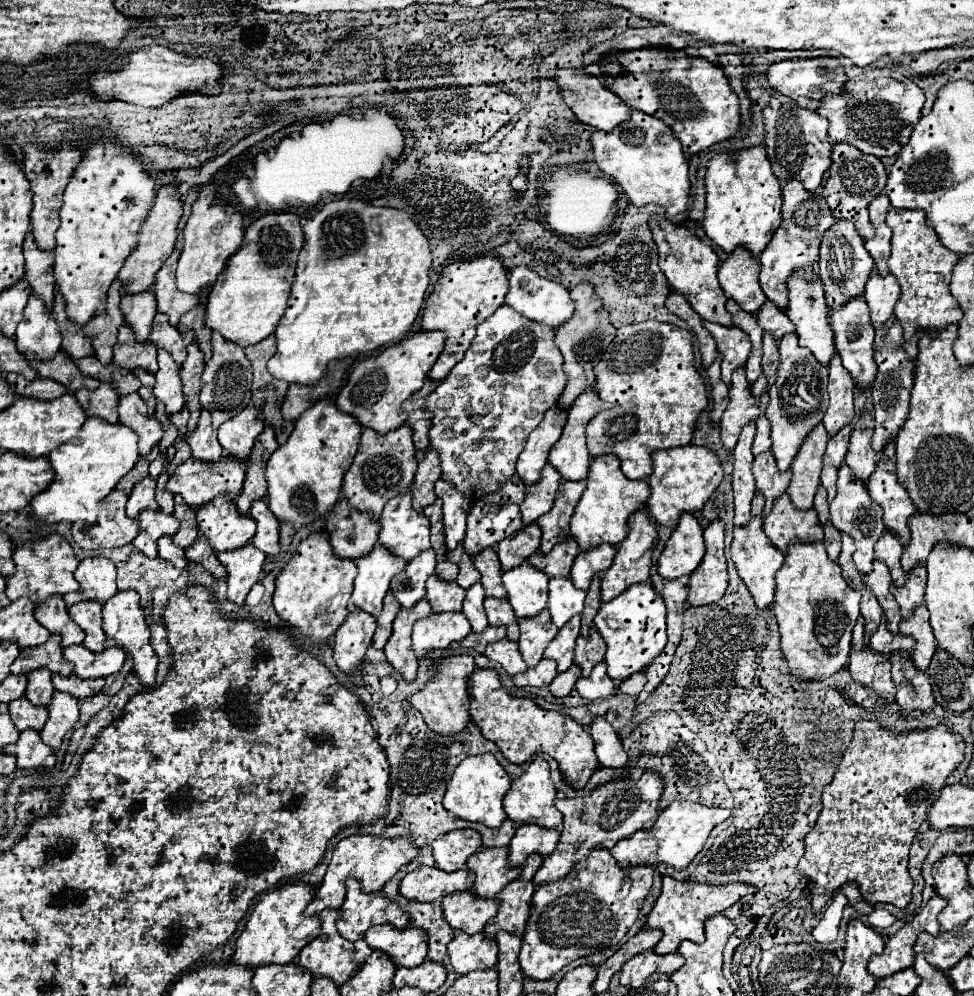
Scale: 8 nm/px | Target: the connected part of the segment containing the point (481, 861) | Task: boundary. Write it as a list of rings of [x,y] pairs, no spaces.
[[[479,849],[477,853],[473,853],[467,859],[467,869],[475,873],[475,885],[473,885],[473,893],[479,899],[493,899],[509,881],[513,881],[515,877],[521,877],[521,867],[511,869],[507,865],[507,849]]]

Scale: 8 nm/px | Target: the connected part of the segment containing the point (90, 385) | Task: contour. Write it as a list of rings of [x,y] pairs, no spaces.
[[[57,353],[51,361],[35,361],[31,367],[35,367],[35,371],[41,375],[41,377],[47,377],[47,379],[53,379],[57,383],[61,383],[63,387],[69,389],[69,393],[75,393],[79,389],[97,389],[99,387],[99,381],[97,379],[91,379],[91,377],[85,377],[77,365],[65,355],[65,353]]]

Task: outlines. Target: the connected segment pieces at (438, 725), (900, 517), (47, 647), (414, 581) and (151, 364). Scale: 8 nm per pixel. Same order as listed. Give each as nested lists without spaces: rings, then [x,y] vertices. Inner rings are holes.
[[[469,653],[447,657],[441,661],[441,665],[439,665],[435,677],[429,681],[429,685],[409,699],[411,705],[423,715],[423,719],[431,731],[453,737],[467,729],[467,723],[471,721],[467,683],[469,683],[469,675],[473,671],[475,671],[475,661]]]
[[[891,441],[879,459],[875,473],[867,481],[869,495],[883,509],[885,529],[893,531],[903,545],[909,543],[909,519],[915,515],[913,501],[905,493],[905,487],[899,483],[895,473],[895,443]]]
[[[51,635],[43,645],[37,645],[33,649],[21,649],[19,657],[11,665],[11,675],[27,675],[41,667],[49,669],[51,673],[59,673],[63,677],[73,673],[73,665],[63,659],[59,635]]]
[[[433,549],[417,555],[407,563],[403,573],[393,577],[391,593],[401,603],[403,609],[413,609],[417,601],[425,597],[425,581],[435,573],[435,553]]]
[[[121,325],[119,339],[113,347],[113,363],[121,369],[145,369],[151,375],[157,373],[157,351],[153,345],[137,343],[133,331],[127,325]]]

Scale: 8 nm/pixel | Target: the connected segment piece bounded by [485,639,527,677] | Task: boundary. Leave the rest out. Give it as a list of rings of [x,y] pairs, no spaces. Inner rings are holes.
[[[509,639],[489,643],[487,649],[485,649],[485,657],[491,659],[491,661],[501,663],[509,677],[515,677],[517,673],[525,673],[527,671],[527,665],[521,659],[521,653],[519,653],[517,643],[509,641]]]

